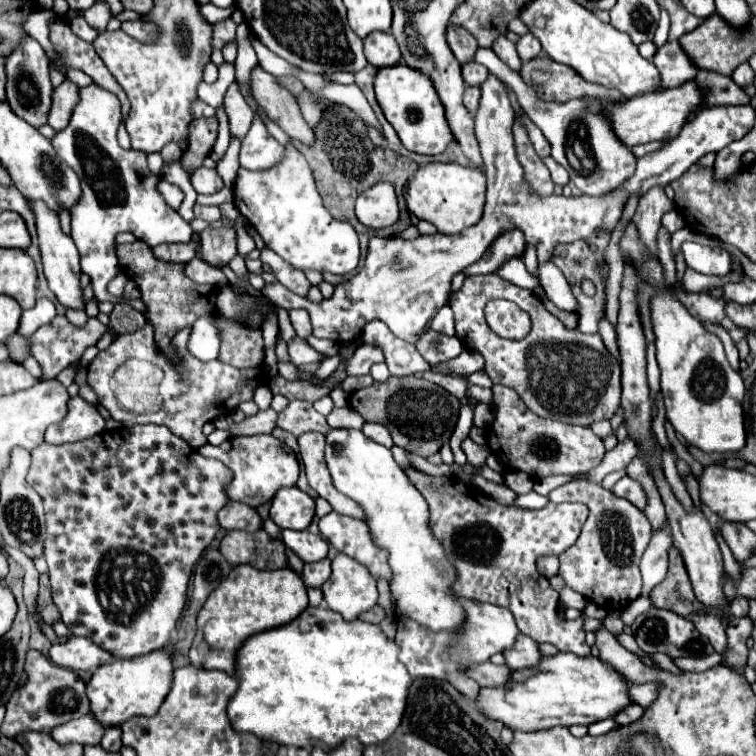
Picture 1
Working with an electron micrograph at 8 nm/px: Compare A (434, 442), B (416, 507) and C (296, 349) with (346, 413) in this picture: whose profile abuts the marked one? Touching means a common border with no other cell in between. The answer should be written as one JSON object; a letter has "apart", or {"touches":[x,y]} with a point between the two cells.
{"A":{"touches":[357,413]},"B":{"touches":[346,428]},"C":"apart"}

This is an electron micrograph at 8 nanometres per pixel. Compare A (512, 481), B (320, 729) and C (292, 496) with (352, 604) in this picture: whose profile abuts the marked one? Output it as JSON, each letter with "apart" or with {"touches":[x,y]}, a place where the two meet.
{"A":"apart","B":{"touches":[340,614]},"C":"apart"}

